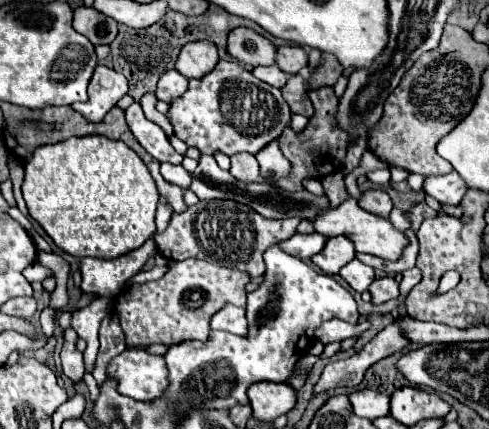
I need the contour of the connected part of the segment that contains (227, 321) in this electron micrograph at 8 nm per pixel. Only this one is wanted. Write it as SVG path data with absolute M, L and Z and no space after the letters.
M222 307L210 323L212 329L222 329L240 337L248 335L248 323L246 323L246 309L244 307Z

